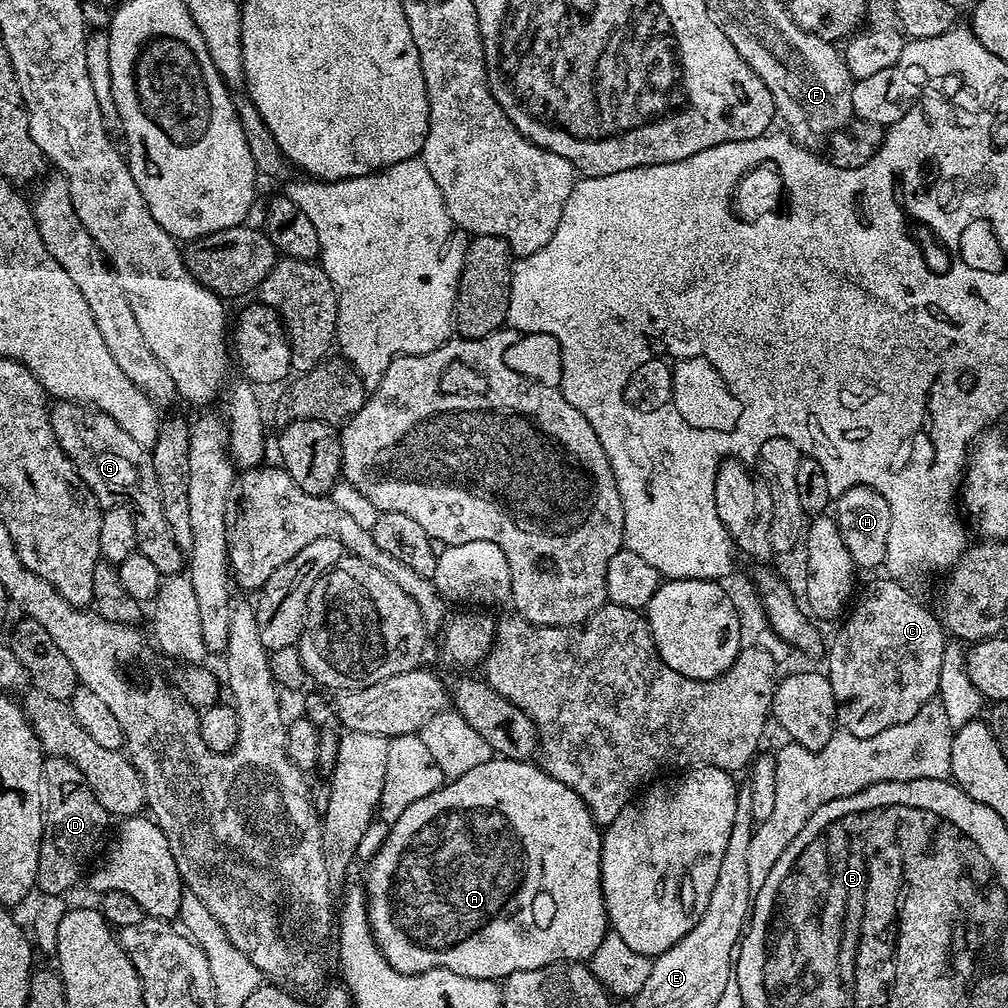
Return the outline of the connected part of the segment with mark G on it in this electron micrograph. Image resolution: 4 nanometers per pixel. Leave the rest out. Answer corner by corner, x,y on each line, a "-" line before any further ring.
61,400
51,405
50,415
58,446
62,446
82,482
94,494
97,504
101,509
130,510
130,518
134,518
134,531
138,534
136,551
150,558
150,563
159,570
161,577
177,575
185,567
186,556
178,550
178,542
174,542
170,535
170,526
166,526
166,517
162,514
162,494
158,494
158,478
154,478
151,451
134,442
134,438
130,438
130,434
126,434
126,430
122,430
105,412
95,411
82,404
74,404
71,400

